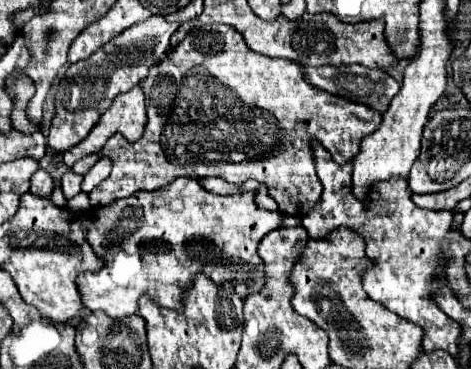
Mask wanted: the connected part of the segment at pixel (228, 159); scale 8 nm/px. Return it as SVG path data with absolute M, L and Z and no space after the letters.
M227 24L195 26L163 62L151 66L151 74L141 82L141 86L145 90L149 118L145 134L137 142L127 142L121 134L113 134L107 140L103 154L113 160L113 170L107 180L89 192L91 208L107 206L113 200L127 198L137 190L161 188L179 176L221 176L233 184L245 182L249 178L267 184L269 196L279 204L283 214L303 218L320 201L323 191L316 172L310 167L310 159L313 157L311 140L321 142L321 146L331 152L333 160L351 160L357 154L357 142L379 128L379 122L383 120L381 114L391 104L391 98L399 92L399 84L393 76L383 70L371 70L359 64L341 68L305 66L301 72L297 62L287 62L285 58L267 58L253 52L245 44L243 36Z

